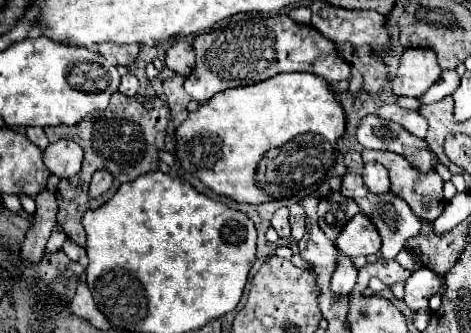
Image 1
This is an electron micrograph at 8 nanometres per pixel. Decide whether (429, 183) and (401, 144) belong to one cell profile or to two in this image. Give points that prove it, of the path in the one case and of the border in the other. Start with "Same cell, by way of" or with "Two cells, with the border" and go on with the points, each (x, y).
Two cells, with the border (365, 149), (395, 152), (396, 154), (401, 154), (402, 156), (405, 156), (406, 160), (408, 160), (408, 162), (418, 172), (436, 172)

